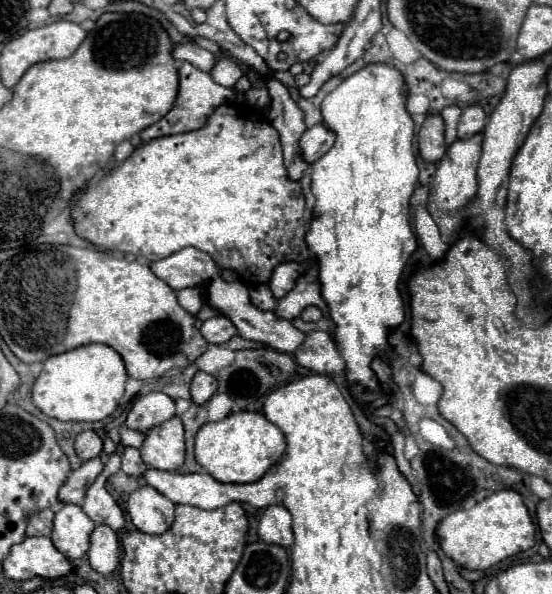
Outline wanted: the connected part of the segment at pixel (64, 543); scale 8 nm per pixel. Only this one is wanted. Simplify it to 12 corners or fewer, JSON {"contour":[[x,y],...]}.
{"contour":[[80,505],[54,515],[52,543],[68,559],[88,551],[94,521]]}

